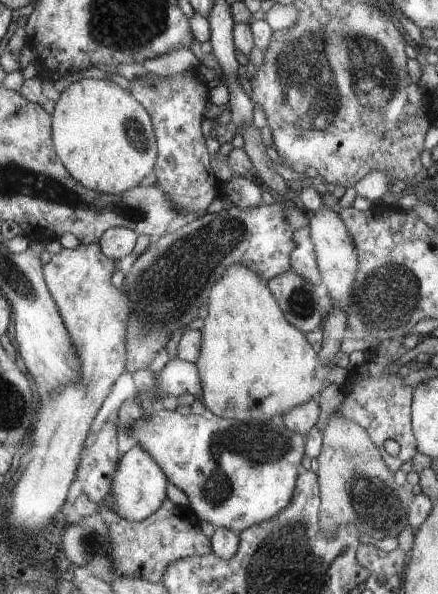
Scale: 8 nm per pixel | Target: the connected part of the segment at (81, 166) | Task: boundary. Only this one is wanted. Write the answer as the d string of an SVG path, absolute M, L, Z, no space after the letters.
M84 78L70 84L55 97L52 115L53 146L61 157L66 172L73 175L74 180L82 186L100 194L124 195L152 172L158 154L150 116L144 106L132 98L129 90L122 89L114 81Z

